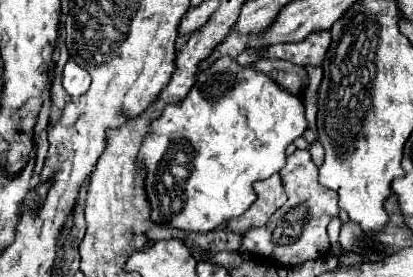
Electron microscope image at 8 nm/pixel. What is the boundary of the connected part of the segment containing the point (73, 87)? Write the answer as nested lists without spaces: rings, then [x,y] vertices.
[[[69,61],[65,65],[65,69],[63,69],[63,87],[73,99],[77,99],[79,95],[83,95],[89,89],[89,81],[91,81],[89,73],[85,69],[81,69],[77,63]]]

